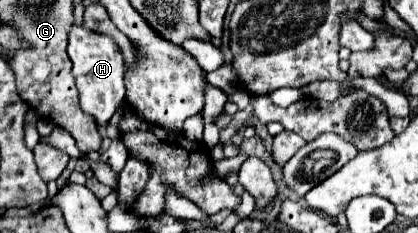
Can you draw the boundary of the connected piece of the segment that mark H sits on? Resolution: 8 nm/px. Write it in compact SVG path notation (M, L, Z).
M71 28L69 34L69 58L73 60L73 76L79 88L79 104L81 110L95 118L99 126L107 124L111 116L117 112L121 102L125 100L125 84L123 84L123 56L119 52L119 46L113 42L113 38L105 34L95 34L87 28Z

